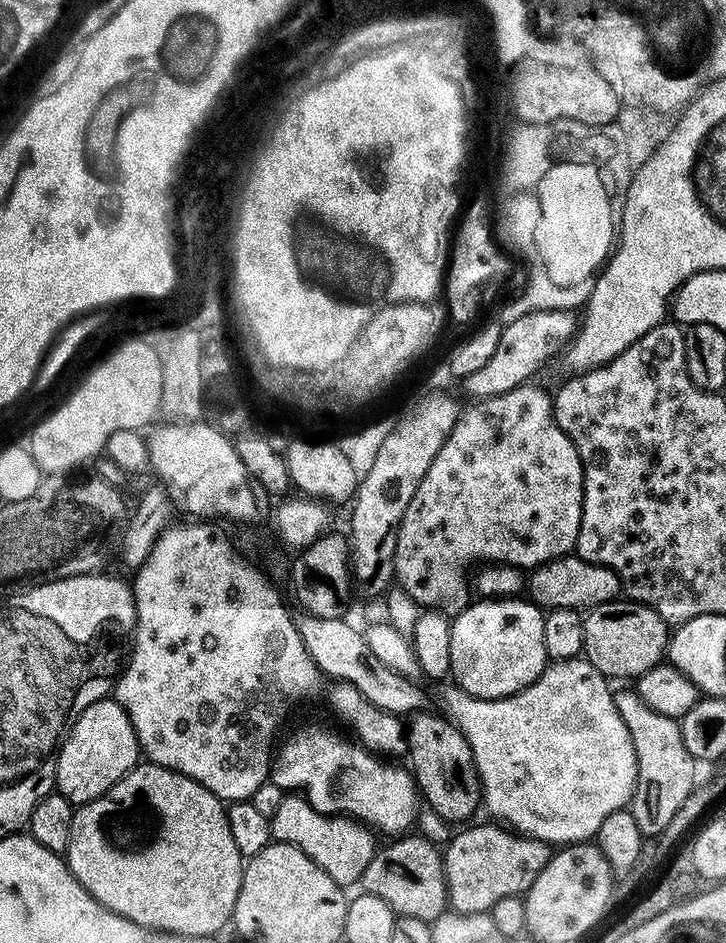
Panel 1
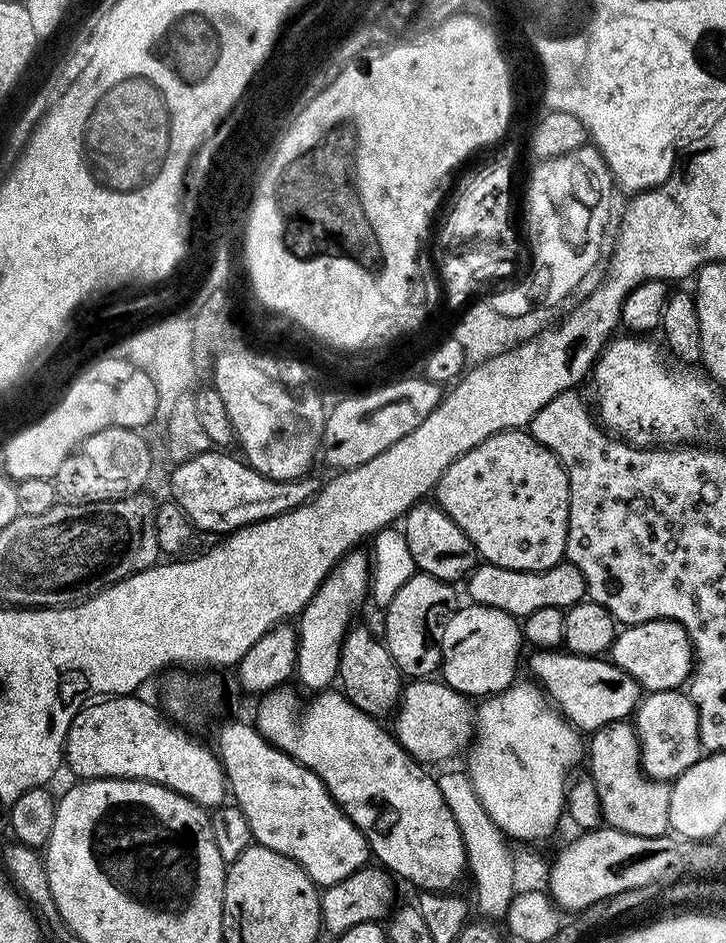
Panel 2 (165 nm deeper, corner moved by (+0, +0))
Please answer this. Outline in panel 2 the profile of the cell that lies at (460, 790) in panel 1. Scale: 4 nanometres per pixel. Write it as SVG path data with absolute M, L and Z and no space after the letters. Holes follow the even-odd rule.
M352 626L341 642L338 684L348 701L358 706L366 715L384 718L400 702L402 675L392 661L383 639L377 639L363 626Z

